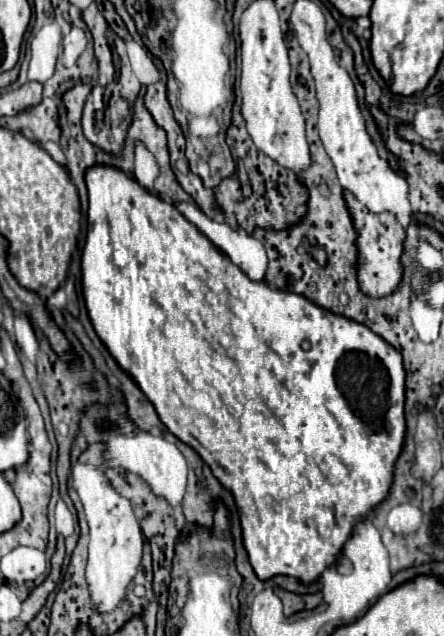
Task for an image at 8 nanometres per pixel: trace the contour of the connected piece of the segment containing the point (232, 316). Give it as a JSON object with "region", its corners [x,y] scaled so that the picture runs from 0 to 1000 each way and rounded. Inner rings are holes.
{"region":[[[227,259],[205,263],[196,269],[191,285],[200,297],[200,357],[182,414],[187,467],[223,533],[241,542],[259,568],[309,599],[331,627],[349,637],[367,668],[399,690],[430,700],[475,734],[493,759],[520,772],[543,819],[547,860],[579,907],[610,910],[619,904],[655,904],[678,910],[682,917],[718,910],[727,895],[755,885],[755,876],[786,847],[795,825],[822,810],[831,810],[831,803],[840,803],[876,775],[885,731],[899,719],[912,687],[912,583],[903,555],[867,533],[845,527],[831,514],[773,495],[755,495],[750,489],[700,476],[682,464],[610,454],[597,442],[565,442],[385,319],[367,319],[358,310],[331,303],[300,278],[273,272],[268,266]],[[682,539],[696,539],[696,549],[682,549]]]}

